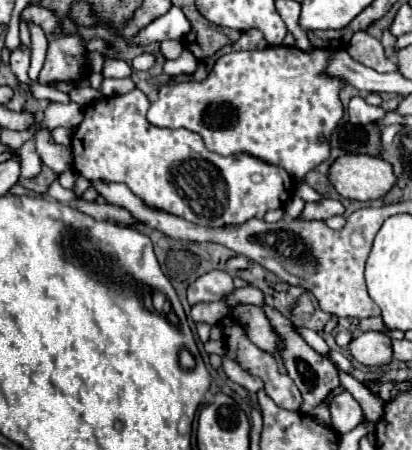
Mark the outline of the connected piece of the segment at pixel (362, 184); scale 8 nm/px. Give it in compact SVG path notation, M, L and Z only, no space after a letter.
M344 154L328 168L328 180L342 198L376 200L392 188L392 166L374 156Z

